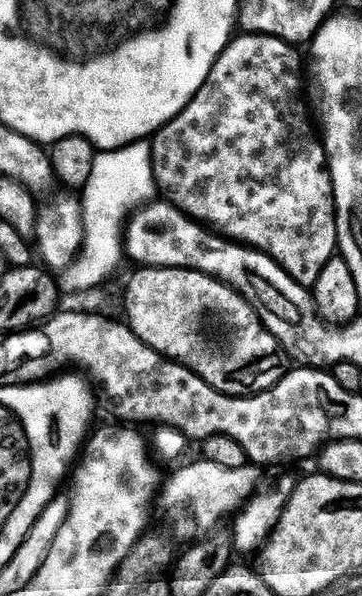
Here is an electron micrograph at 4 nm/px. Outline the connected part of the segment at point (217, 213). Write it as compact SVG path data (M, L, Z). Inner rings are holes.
M250 33L248 35L237 35L229 42L219 55L219 59L211 67L211 75L199 87L197 94L171 119L166 125L158 129L151 138L153 146L153 180L157 182L160 196L168 204L174 205L180 213L193 218L202 226L214 225L221 233L226 233L229 237L234 237L234 242L242 246L255 249L258 253L266 253L272 261L278 261L295 279L295 283L312 287L317 284L319 275L323 267L327 267L329 260L338 252L337 243L337 204L333 198L333 176L329 174L327 168L327 158L322 138L313 130L313 125L309 122L309 113L305 110L305 101L301 98L301 57L296 48L288 41L278 37L266 37L263 33Z

